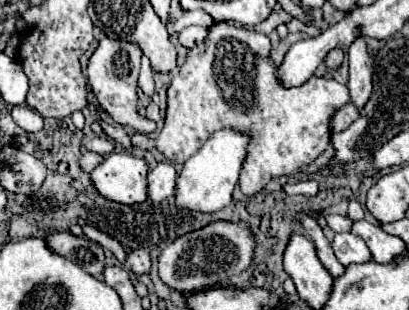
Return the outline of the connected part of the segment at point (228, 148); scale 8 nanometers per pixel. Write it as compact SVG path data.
M222 129L212 133L210 139L202 145L202 149L184 163L184 169L176 179L178 209L202 211L202 213L216 213L224 209L232 201L232 191L238 183L240 167L246 157L246 145L248 145L246 133L236 133L232 129Z

